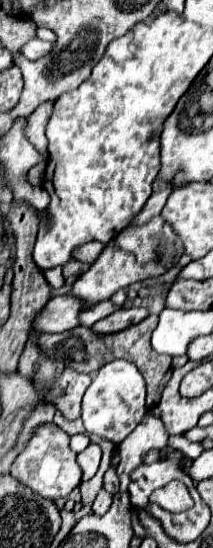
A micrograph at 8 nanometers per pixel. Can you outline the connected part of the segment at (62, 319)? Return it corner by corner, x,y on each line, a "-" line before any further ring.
59,295
51,297
49,303
43,307
43,311
35,319
35,329
41,333
61,333
61,331
71,331
81,325
79,313
83,311
83,303
79,297

